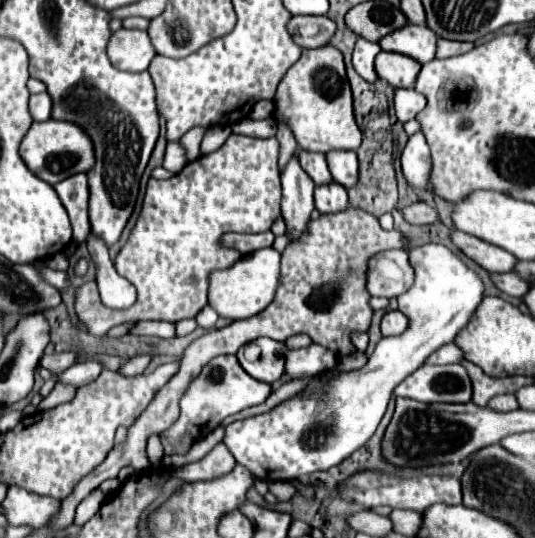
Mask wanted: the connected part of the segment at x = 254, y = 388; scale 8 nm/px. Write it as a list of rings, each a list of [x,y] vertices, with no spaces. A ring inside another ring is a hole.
[[[236,355],[214,357],[210,363],[206,363],[206,367],[202,367],[200,375],[190,383],[190,387],[182,395],[180,417],[178,421],[174,421],[174,425],[170,425],[164,431],[164,437],[170,445],[178,445],[186,433],[194,433],[196,439],[202,439],[204,435],[214,431],[226,417],[236,415],[246,407],[264,403],[270,393],[272,393],[270,385],[254,381],[254,377],[246,377],[246,373],[242,373]]]

